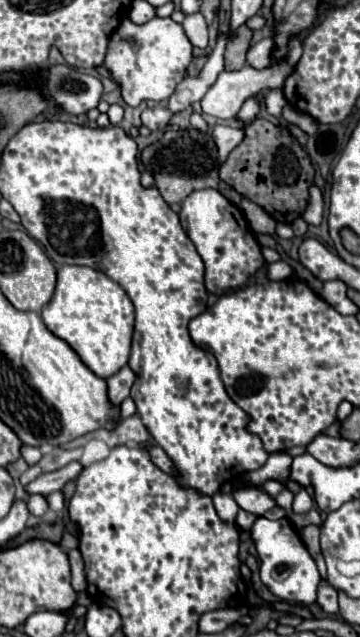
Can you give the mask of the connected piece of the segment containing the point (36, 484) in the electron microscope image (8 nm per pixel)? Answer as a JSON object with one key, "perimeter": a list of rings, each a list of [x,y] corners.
{"perimeter":[[[69,463],[65,465],[63,469],[57,469],[57,471],[51,471],[51,473],[43,473],[39,475],[35,481],[31,481],[29,485],[25,485],[25,491],[29,495],[49,495],[53,491],[59,491],[67,481],[75,479],[77,473],[81,473],[81,465],[79,463]]]}

